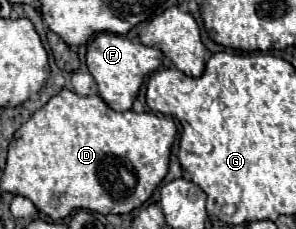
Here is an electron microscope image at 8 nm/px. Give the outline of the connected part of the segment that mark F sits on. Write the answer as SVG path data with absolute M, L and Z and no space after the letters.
M100 33L87 46L86 65L92 77L98 83L100 97L114 109L114 111L128 111L132 109L132 101L136 99L144 79L154 73L162 65L162 51L154 47L146 47L142 43L132 43L124 35L114 33Z

